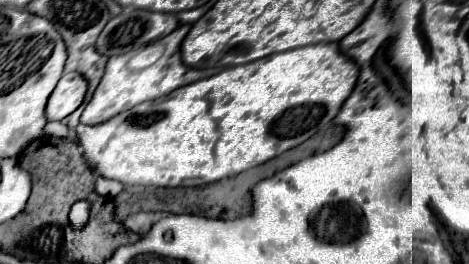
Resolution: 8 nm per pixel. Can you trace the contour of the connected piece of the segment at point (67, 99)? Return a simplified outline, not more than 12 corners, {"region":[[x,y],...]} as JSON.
{"region":[[70,72],[46,104],[48,120],[62,120],[84,100],[88,82]]}

